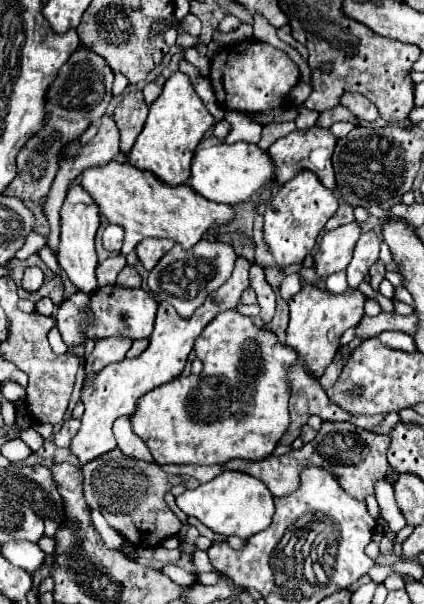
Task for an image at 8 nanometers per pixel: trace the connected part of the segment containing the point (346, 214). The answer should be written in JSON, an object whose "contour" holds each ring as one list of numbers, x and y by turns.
{"contour":[[342,203,340,209,336,211,336,215,326,223,326,229,336,229,340,225,346,225,346,223,352,223,354,221,354,209,348,205,348,203]]}

